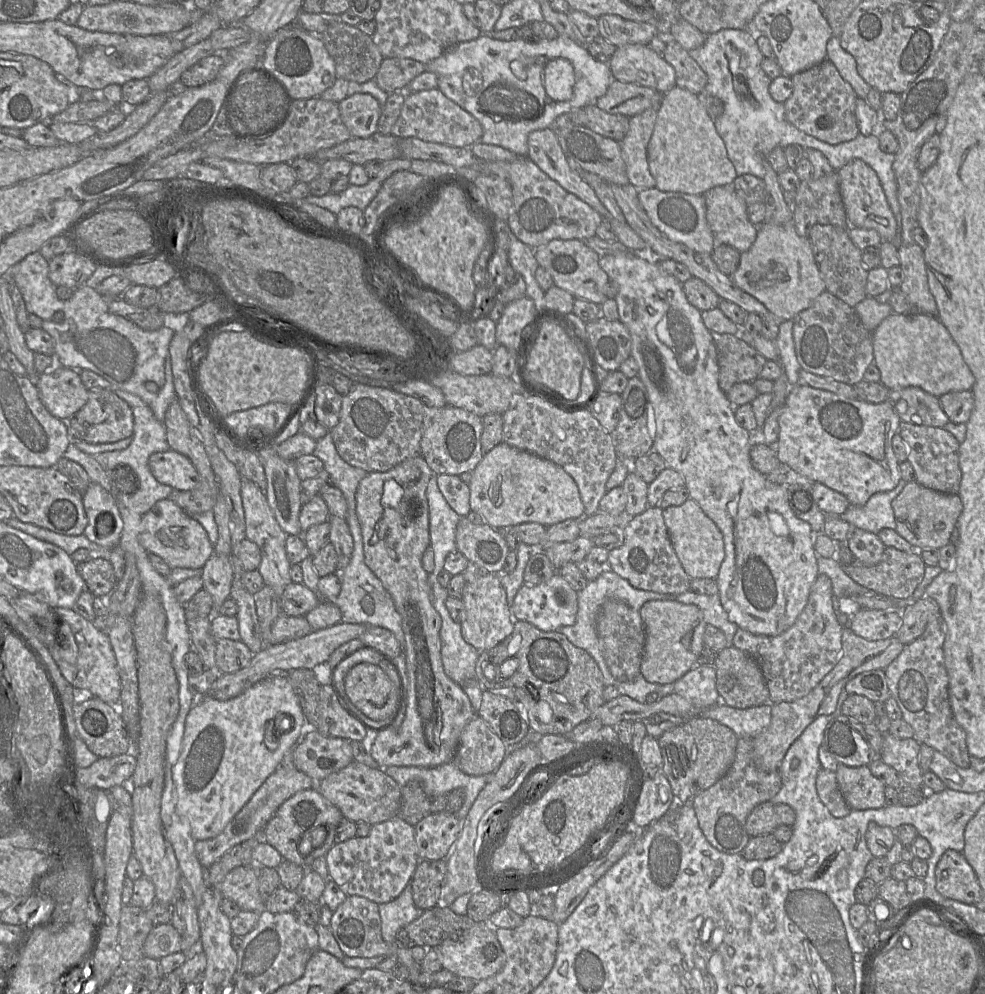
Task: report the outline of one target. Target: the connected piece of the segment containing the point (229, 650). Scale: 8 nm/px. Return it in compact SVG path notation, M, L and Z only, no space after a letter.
M240 640L216 641L215 661L218 674L231 674L247 667L253 654Z

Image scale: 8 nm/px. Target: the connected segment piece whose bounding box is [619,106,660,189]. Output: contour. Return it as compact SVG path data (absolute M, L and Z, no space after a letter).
M653 106L629 119L629 130L619 142L630 184L637 189L654 188L647 156L648 143L653 134L660 106Z

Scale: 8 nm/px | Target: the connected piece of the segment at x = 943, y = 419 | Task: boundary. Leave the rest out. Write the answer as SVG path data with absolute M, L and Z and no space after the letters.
M919 387L890 390L888 400L894 404L902 421L940 428L950 421L939 398Z

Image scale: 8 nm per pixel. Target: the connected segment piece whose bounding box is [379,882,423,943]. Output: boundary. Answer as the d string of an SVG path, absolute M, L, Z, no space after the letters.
M409 882L397 898L379 904L383 940L394 943L399 929L418 918L422 912L423 910L419 909L413 901L411 882Z

